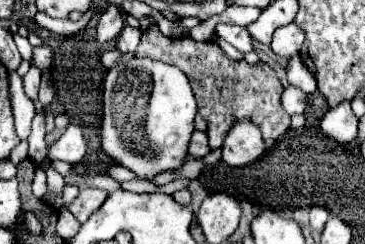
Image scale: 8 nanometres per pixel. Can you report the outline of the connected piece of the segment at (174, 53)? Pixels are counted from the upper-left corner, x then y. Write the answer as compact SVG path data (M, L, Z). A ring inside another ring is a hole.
M156 23L142 33L136 57L148 57L176 65L186 73L198 101L198 113L208 121L212 149L220 149L228 129L242 119L256 123L264 139L278 139L290 129L290 115L280 107L280 95L284 87L268 63L250 65L246 61L234 61L226 57L216 43L198 43L190 37L164 37Z

